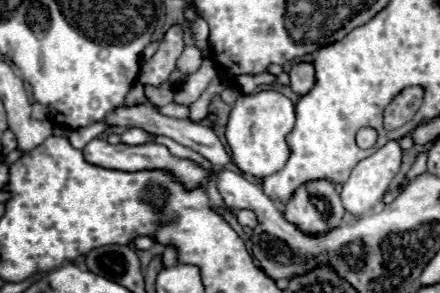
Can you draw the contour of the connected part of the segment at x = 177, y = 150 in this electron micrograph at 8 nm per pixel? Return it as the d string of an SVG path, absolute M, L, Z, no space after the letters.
M156 137L154 141L158 141L158 143L166 145L166 147L176 155L176 157L186 157L186 159L190 159L190 161L196 161L196 163L198 163L198 165L202 165L204 169L212 169L212 165L210 165L204 157L200 157L196 151L192 151L192 149L188 149L188 147L180 145L180 143L176 143L176 141L168 139L168 137Z

